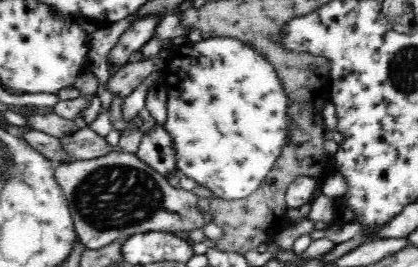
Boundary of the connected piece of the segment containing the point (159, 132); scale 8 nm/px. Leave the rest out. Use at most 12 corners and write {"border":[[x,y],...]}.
{"border":[[158,127],[135,153],[169,182],[177,168],[171,135]]}

